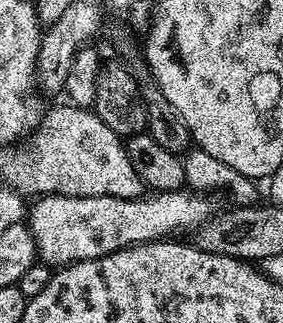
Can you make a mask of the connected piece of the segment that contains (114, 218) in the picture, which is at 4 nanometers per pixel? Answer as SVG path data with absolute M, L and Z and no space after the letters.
M189 189L160 191L137 199L120 197L76 197L44 195L33 200L28 211L28 226L36 241L38 259L51 265L99 259L137 243L169 240L177 231L197 232L212 217L205 194Z

